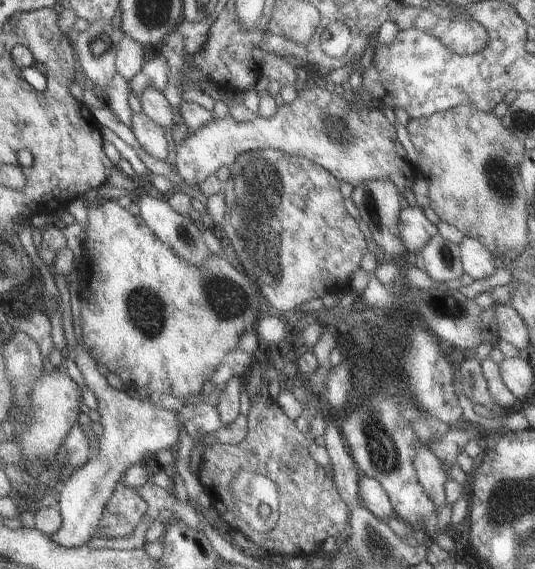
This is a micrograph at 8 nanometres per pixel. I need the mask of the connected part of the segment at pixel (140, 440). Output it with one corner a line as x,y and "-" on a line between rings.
76,344
74,359
76,367
80,370
82,379
86,387
92,391
97,401
97,412
100,416
99,423
102,426
102,433
97,439
97,452
94,457
91,457
83,466
77,467
66,479
58,483
55,489
57,505
61,517
60,527
50,535
50,539
58,545
65,548
76,548
82,544
86,544
97,526
101,516
102,508
114,486
119,482
123,471
130,464
143,463
143,459
149,455
155,455
162,450
173,451
178,434
180,435
183,425
176,415
174,410
165,410
164,408
155,405
151,400
140,400
128,396
123,390
114,390
106,383
106,378
96,369
95,361
92,361
91,355
84,346

